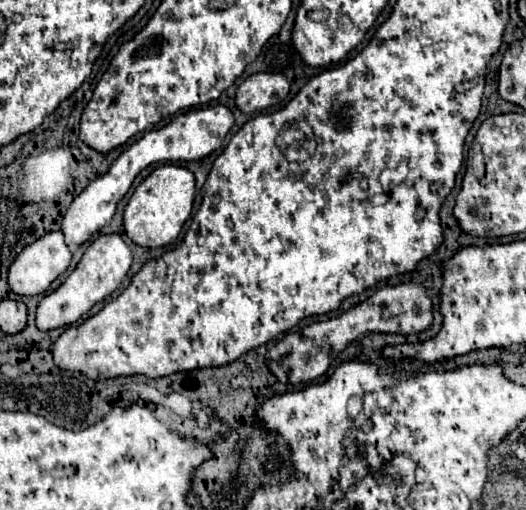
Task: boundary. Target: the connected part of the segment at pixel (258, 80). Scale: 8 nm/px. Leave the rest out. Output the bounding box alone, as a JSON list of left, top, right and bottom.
[235,72,289,114]

